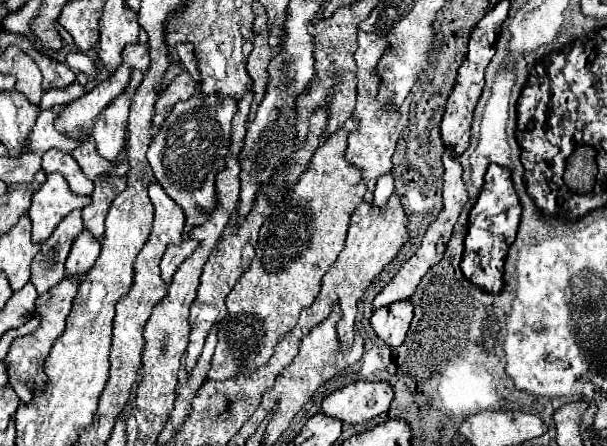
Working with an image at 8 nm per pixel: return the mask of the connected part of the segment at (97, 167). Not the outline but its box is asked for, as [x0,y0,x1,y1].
[71,139,129,179]

